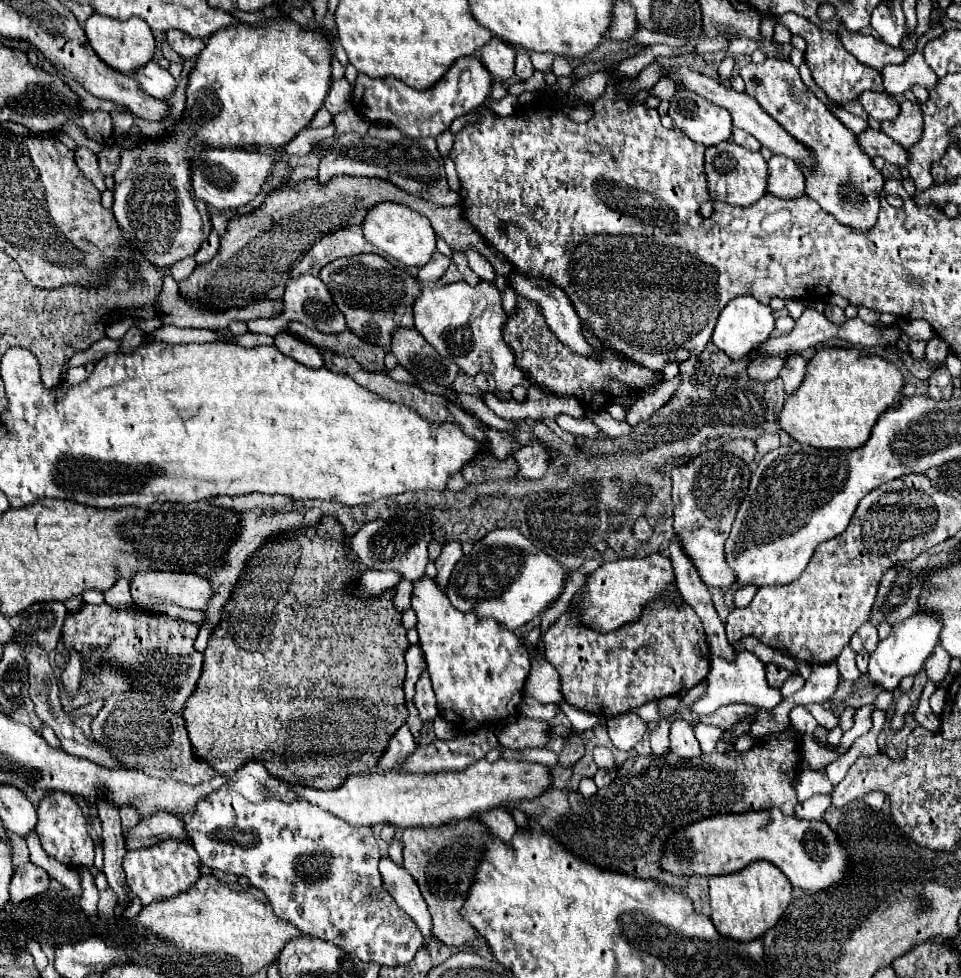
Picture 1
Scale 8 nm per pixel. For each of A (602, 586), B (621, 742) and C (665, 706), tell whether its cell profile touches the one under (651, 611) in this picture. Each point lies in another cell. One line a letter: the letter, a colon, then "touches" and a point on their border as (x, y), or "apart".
A: touches (623, 624)
B: touches (618, 715)
C: touches (668, 696)

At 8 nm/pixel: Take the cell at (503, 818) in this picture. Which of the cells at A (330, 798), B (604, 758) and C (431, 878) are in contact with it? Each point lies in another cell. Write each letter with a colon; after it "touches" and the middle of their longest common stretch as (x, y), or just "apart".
A: touches (491, 809)
B: apart
C: touches (485, 823)

